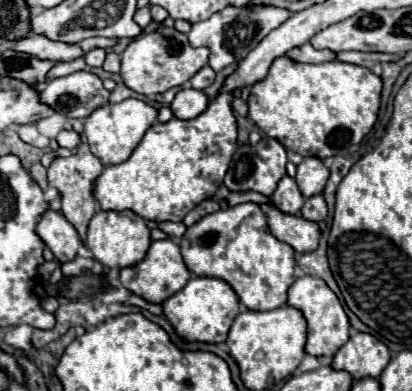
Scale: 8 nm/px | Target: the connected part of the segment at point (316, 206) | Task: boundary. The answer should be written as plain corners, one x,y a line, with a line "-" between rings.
315,195
311,199
305,201
303,209
301,209
301,215
307,219
307,221
313,221
313,223
321,223
325,217
327,217
327,205
323,201
323,195

